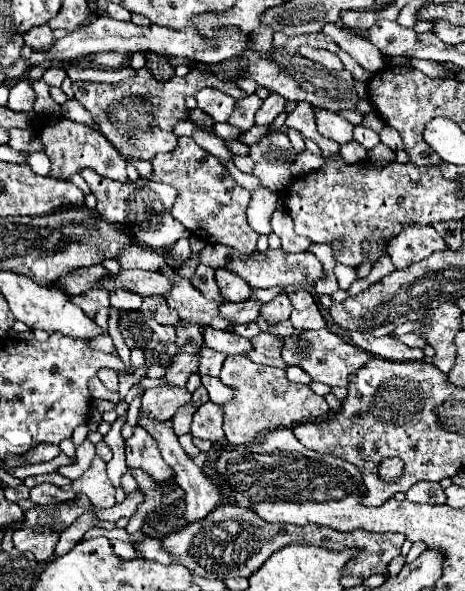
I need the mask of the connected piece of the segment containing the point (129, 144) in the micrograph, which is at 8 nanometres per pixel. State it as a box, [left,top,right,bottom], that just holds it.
[73,66,247,160]

